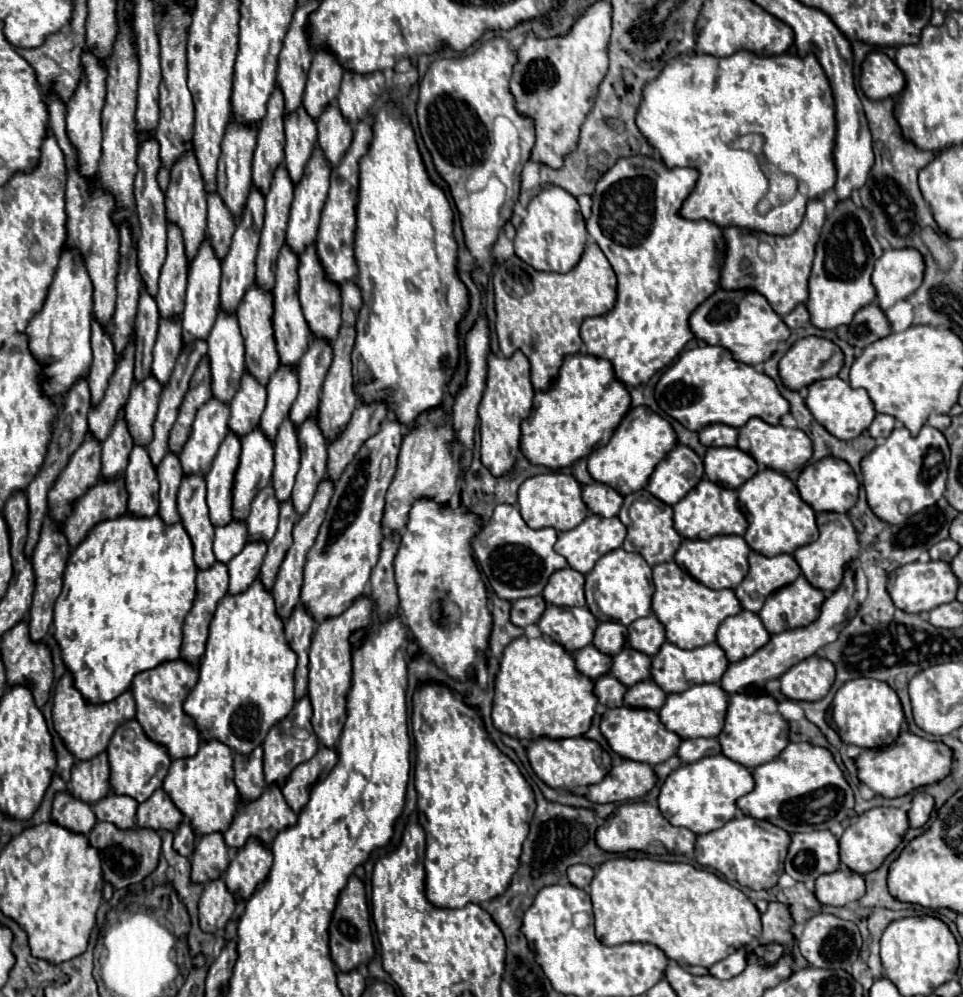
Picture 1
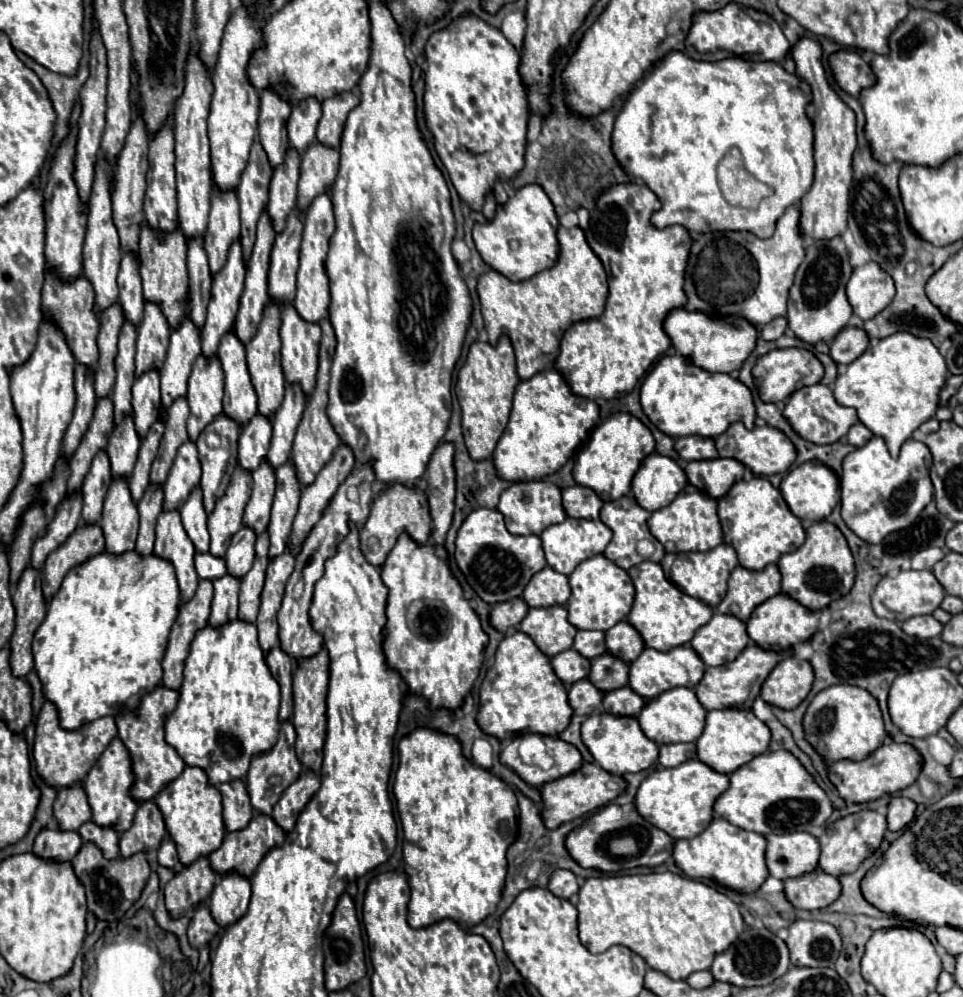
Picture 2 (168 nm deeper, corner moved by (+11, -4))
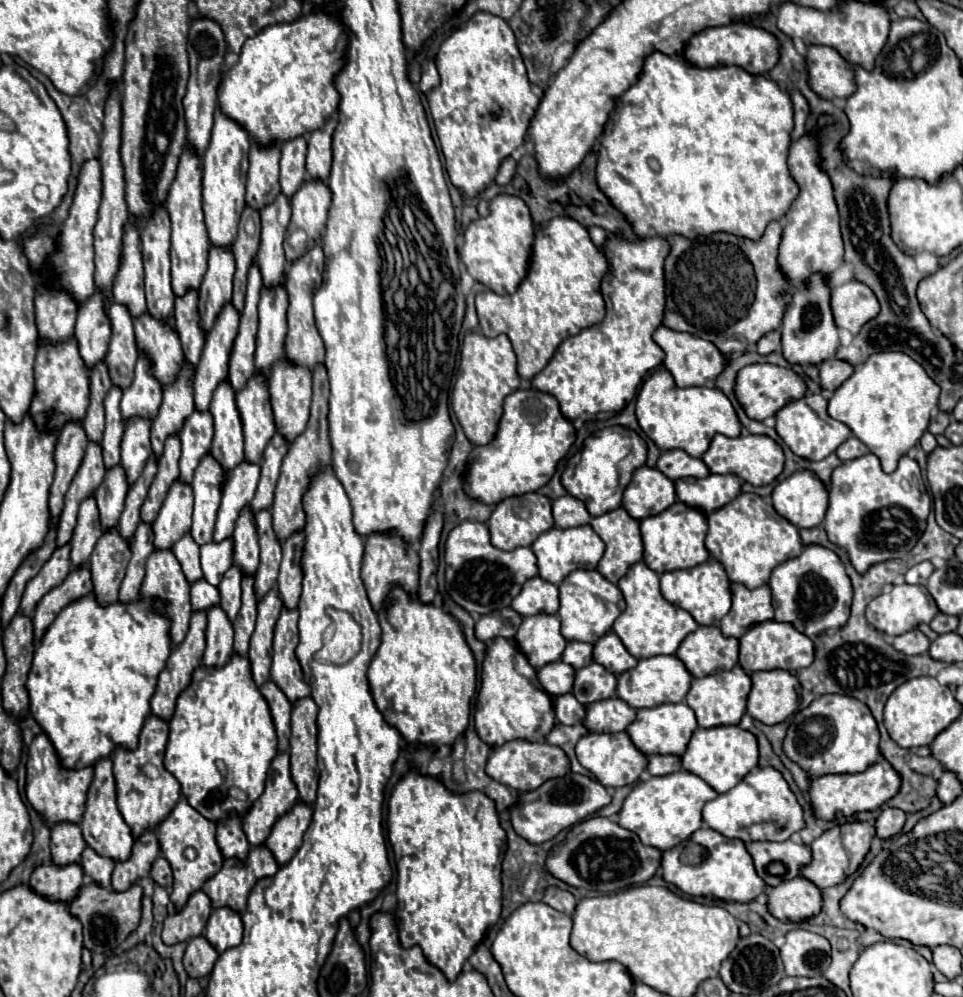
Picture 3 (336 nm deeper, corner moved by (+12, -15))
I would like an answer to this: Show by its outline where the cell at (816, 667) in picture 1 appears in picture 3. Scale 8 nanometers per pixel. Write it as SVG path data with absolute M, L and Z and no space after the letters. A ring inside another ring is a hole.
M788 670L752 672L748 714L764 724L780 724L798 710L802 686Z

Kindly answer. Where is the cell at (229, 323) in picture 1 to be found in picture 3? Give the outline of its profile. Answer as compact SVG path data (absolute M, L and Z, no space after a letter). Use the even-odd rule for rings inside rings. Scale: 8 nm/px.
M210 410L192 412L180 430L182 458L180 458L180 476L184 482L192 480L194 468L200 458L210 450L214 436L214 420L210 420Z

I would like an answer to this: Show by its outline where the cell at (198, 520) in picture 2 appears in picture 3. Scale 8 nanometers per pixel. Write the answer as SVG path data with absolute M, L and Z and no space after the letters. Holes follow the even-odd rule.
M190 532L186 536L182 536L182 540L178 540L174 546L174 554L182 564L182 570L188 578L188 582L200 580L202 578L202 568L200 568L200 546L194 544L194 538L190 536Z

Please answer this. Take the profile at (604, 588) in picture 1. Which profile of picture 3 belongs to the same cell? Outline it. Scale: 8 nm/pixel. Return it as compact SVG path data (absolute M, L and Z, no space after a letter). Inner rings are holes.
M576 570L572 572L560 586L560 622L562 622L562 636L566 640L582 640L582 642L596 642L606 632L612 630L614 620L624 612L626 602L622 600L622 592L618 586L606 580L598 570Z

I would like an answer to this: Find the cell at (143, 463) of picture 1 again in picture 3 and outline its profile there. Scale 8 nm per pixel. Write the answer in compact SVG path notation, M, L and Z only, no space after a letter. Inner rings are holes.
M108 528L90 556L94 592L100 604L118 600L118 590L130 562L130 542L120 536L118 528Z

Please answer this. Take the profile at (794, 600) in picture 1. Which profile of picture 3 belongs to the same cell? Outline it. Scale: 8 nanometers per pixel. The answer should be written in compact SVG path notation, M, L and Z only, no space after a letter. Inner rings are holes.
M766 620L766 624L756 624L746 632L746 636L740 638L740 666L746 672L758 672L758 670L790 670L796 672L800 668L806 668L814 662L814 642L798 632L792 624L782 624L776 620Z

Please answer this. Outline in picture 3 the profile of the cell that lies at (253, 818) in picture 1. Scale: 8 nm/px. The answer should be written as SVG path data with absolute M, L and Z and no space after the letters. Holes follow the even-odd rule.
M254 846L250 848L246 860L238 860L238 858L226 858L222 868L204 882L202 890L208 894L208 898L212 900L212 906L218 908L218 906L230 906L232 910L236 912L242 912L246 908L246 900L248 900L248 894L250 890L254 888L254 884L260 880L260 878L266 878L266 876L274 876L274 872L278 872L278 862L276 858L272 856L272 852L266 848L266 846Z

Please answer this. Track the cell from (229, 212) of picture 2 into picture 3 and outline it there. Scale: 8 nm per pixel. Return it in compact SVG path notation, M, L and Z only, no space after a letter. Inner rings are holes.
M210 248L208 270L200 284L200 324L208 332L214 324L216 314L232 298L232 276L234 276L234 254L232 248Z

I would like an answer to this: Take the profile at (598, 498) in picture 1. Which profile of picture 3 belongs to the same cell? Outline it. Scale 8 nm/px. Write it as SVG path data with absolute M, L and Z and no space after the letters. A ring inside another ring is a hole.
M570 494L560 496L552 502L552 516L558 528L578 528L592 520L590 512L586 512L586 504Z

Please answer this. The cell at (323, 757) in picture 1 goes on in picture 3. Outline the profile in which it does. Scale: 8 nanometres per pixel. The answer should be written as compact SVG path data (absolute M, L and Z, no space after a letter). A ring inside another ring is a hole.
M298 802L272 826L266 846L272 850L280 866L286 864L294 856L294 852L298 852L298 848L302 846L302 836L310 824L310 816L312 806L306 802Z

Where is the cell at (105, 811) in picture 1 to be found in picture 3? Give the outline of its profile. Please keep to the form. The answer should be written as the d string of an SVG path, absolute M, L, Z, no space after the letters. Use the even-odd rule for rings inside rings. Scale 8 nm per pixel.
M86 846L84 852L82 852L80 864L82 864L86 876L90 876L94 882L102 884L104 888L112 888L110 886L110 876L112 876L112 870L114 870L114 860L112 858L100 856L90 846Z

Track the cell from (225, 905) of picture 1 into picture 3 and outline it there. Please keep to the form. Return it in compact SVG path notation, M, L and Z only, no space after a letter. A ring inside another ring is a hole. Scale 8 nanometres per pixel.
M196 936L188 940L188 948L184 952L184 968L188 976L202 978L210 974L216 958L218 958L218 950L204 936Z

